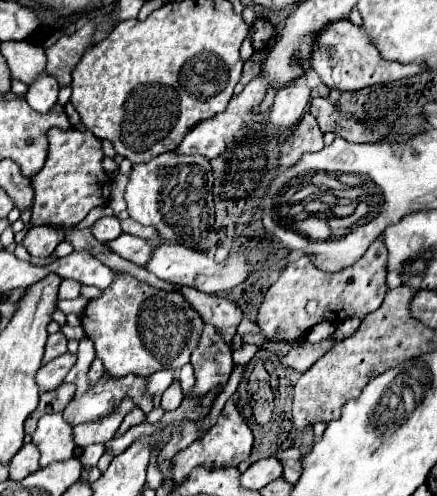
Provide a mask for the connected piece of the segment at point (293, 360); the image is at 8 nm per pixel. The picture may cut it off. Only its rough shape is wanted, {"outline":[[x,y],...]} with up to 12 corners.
{"outline":[[336,337],[320,343],[302,343],[282,357],[282,363],[304,373]]}

